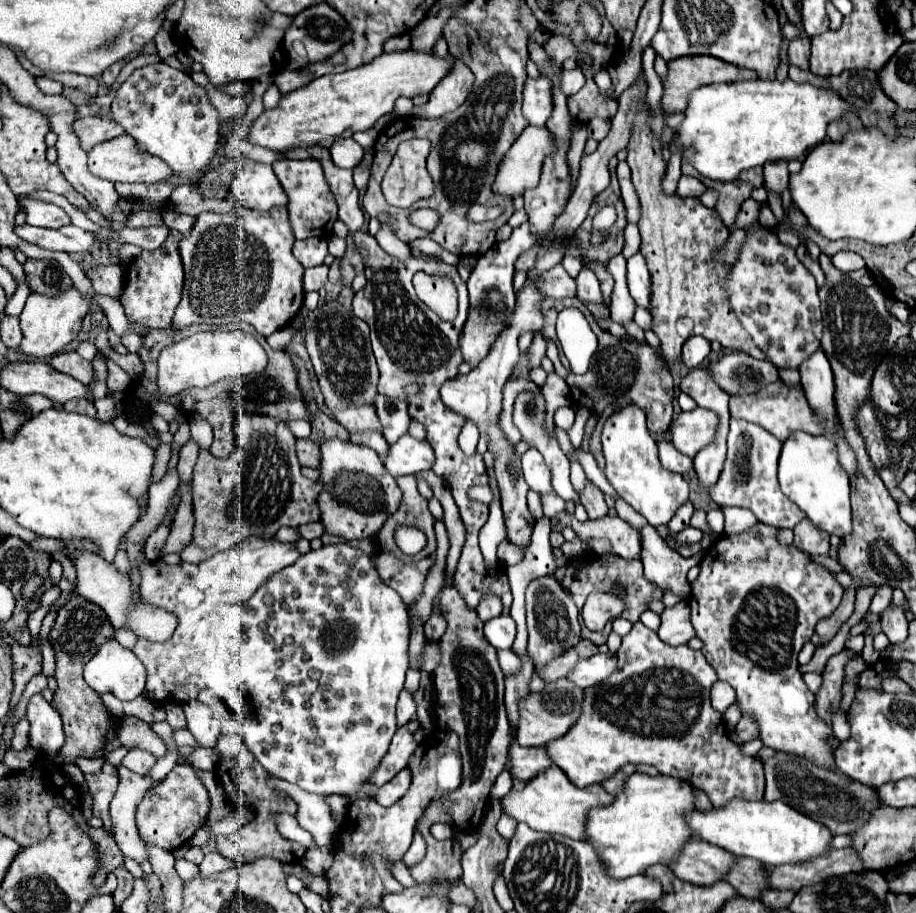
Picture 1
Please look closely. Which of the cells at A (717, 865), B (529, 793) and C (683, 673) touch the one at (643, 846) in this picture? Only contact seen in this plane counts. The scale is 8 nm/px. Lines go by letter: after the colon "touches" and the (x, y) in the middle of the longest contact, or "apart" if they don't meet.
A: touches (681, 850)
B: touches (589, 813)
C: touches (682, 779)

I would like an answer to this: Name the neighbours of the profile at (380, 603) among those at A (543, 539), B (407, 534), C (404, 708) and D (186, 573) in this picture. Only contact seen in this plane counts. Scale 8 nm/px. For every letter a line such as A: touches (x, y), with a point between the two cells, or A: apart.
A: apart
B: apart
C: touches (395, 708)
D: touches (243, 643)

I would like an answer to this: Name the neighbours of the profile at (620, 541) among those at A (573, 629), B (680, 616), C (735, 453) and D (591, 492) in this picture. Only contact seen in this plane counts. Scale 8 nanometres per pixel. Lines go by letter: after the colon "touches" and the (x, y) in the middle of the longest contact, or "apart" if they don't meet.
A: apart
B: apart
C: apart
D: touches (598, 518)

